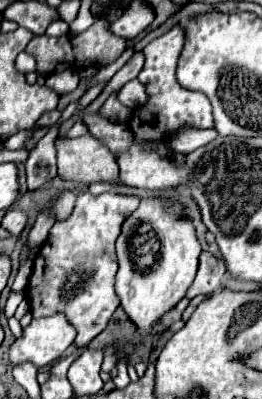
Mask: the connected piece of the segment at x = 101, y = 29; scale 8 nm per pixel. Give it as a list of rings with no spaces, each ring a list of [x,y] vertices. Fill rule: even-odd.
[[[97,18],[95,24],[83,32],[83,34],[67,34],[61,38],[51,38],[51,36],[33,36],[31,42],[25,48],[29,54],[35,56],[37,60],[37,70],[43,74],[53,74],[53,72],[61,72],[61,70],[75,70],[79,72],[83,68],[85,60],[93,60],[93,62],[103,62],[103,64],[111,64],[115,58],[121,56],[121,52],[125,50],[125,38],[117,38],[109,32],[109,22],[103,18]]]

